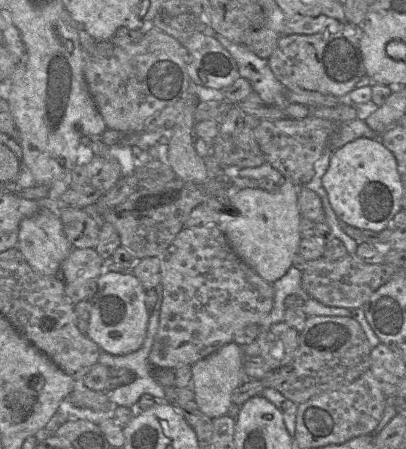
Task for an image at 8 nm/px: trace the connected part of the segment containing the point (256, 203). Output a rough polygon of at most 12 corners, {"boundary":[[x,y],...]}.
{"boundary":[[227,185],[218,227],[274,283],[302,238],[298,186]]}

